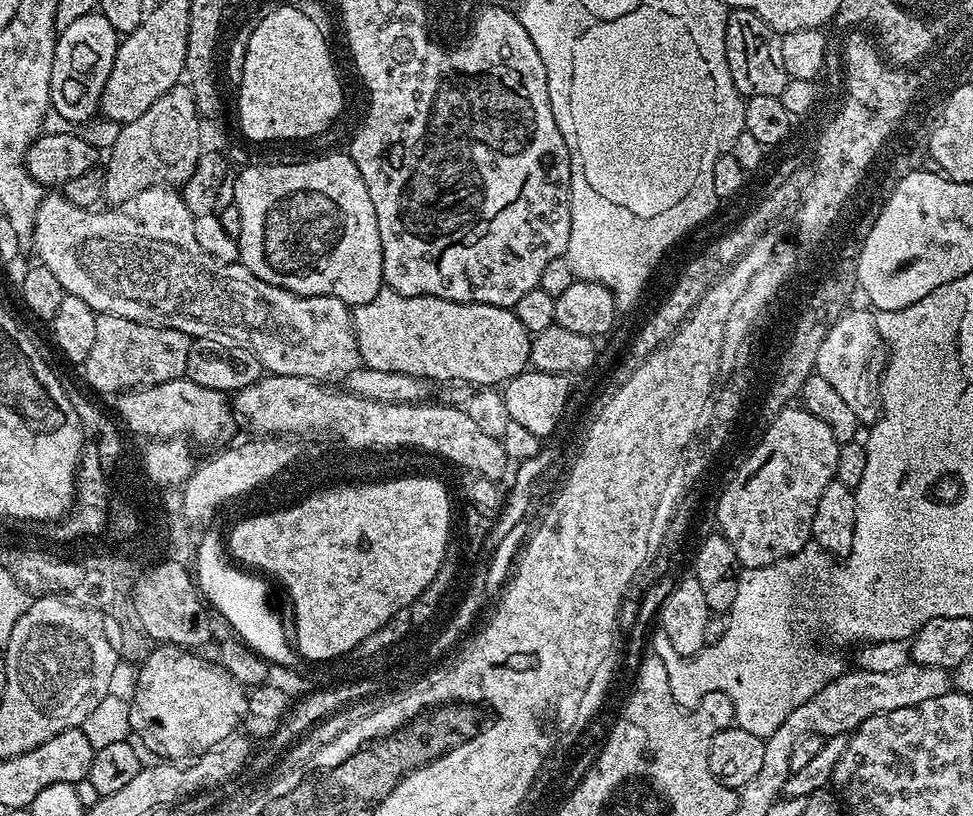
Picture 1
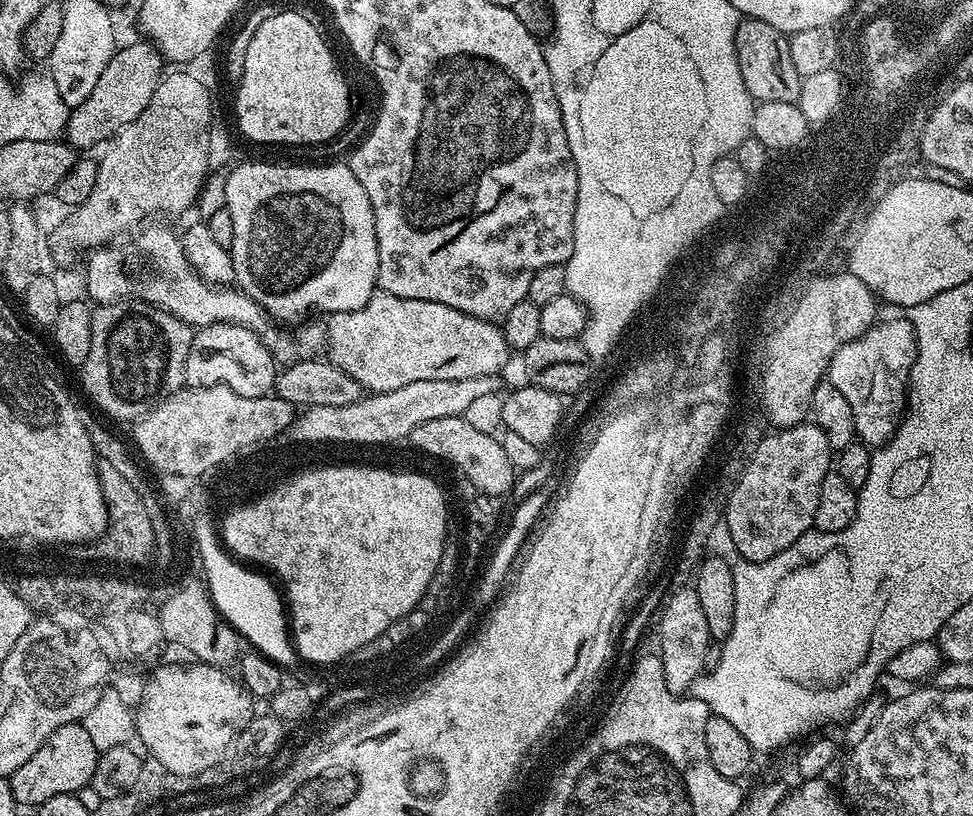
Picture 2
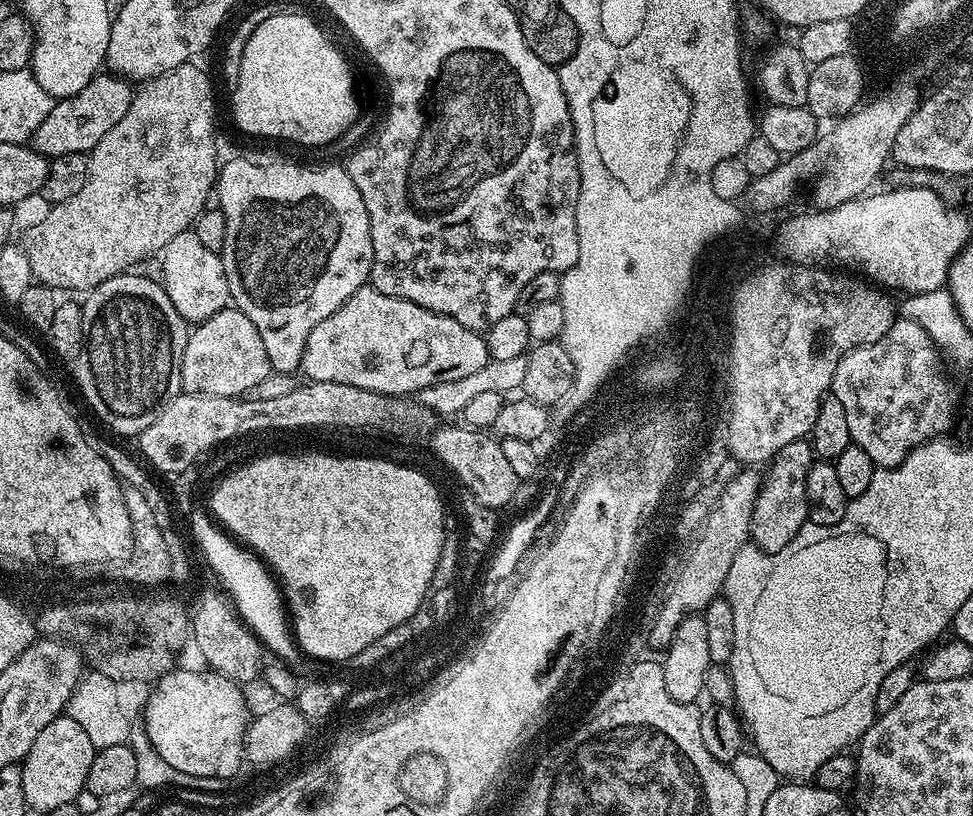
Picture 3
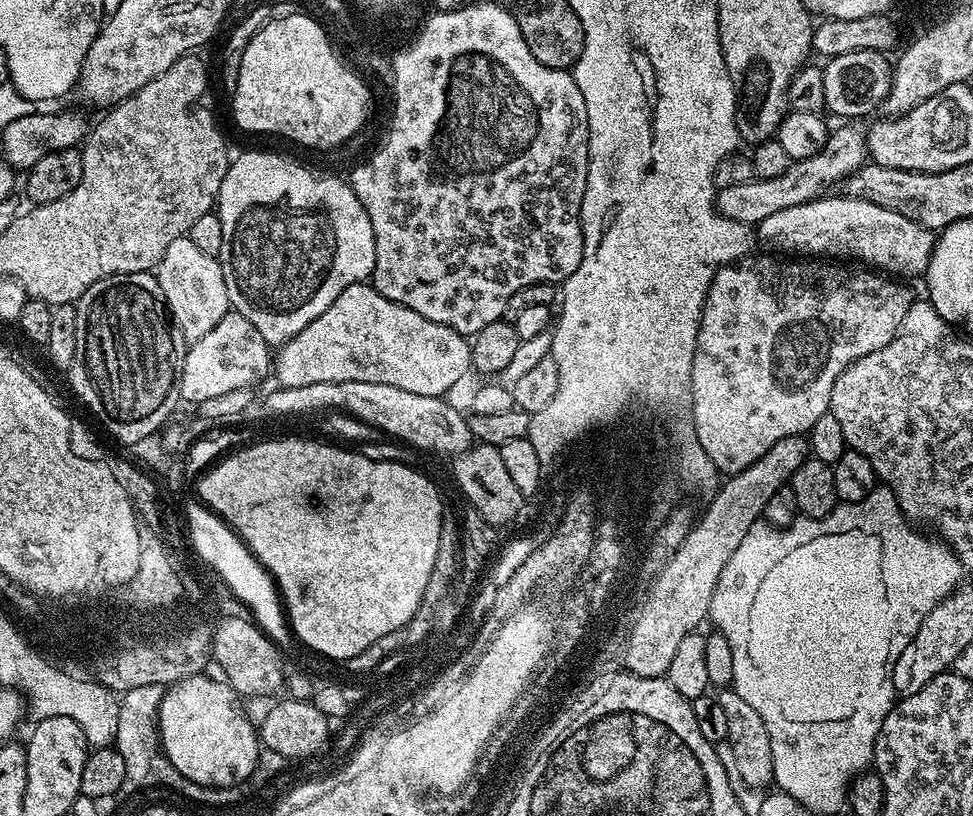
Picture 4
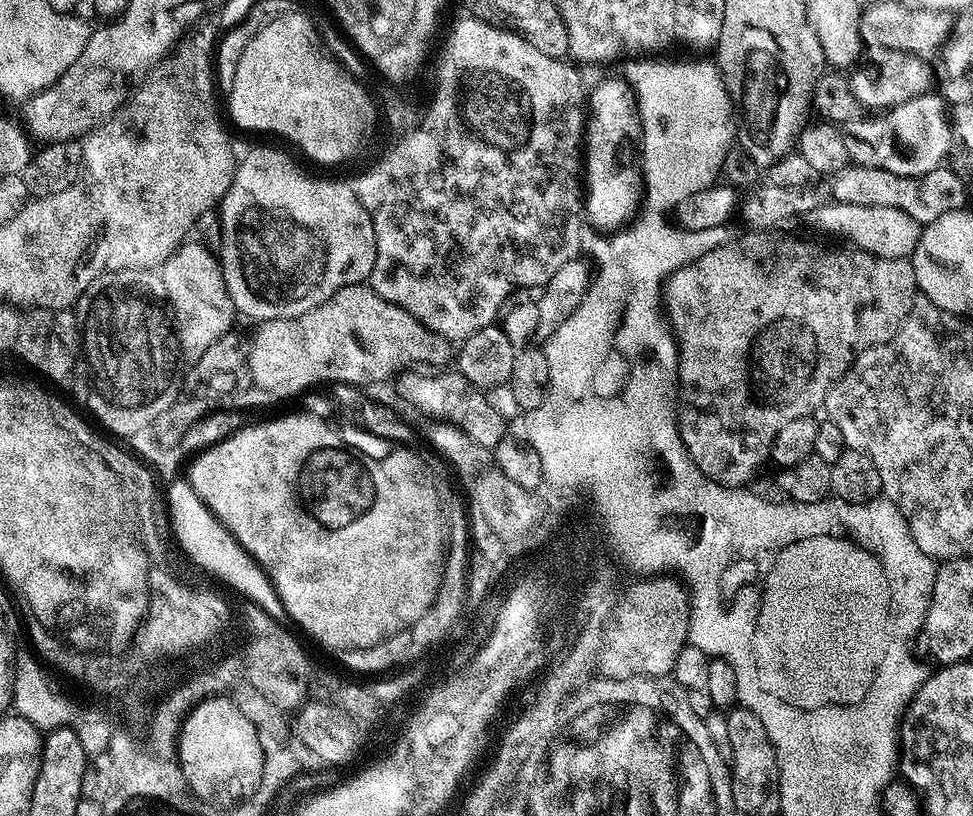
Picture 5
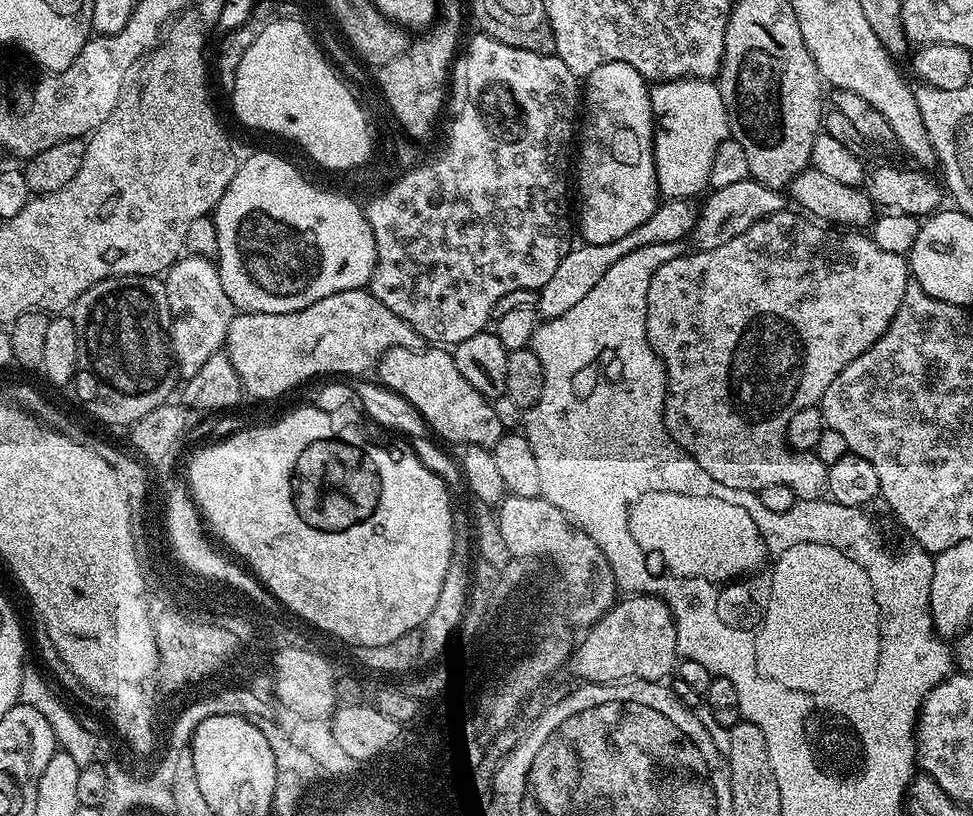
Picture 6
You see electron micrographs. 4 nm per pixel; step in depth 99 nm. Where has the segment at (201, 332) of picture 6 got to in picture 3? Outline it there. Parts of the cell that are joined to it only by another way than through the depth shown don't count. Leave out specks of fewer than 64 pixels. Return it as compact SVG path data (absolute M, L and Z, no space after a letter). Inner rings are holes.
M184 231L170 239L159 260L164 271L162 283L166 294L170 302L174 302L174 310L178 310L189 325L201 324L206 318L218 314L218 310L229 307L228 283L221 253L206 250L195 231Z

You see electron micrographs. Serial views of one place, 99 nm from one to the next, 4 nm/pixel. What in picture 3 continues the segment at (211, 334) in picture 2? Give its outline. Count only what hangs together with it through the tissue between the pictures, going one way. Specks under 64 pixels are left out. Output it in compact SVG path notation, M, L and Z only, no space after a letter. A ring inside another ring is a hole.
M229 306L189 331L186 350L182 354L180 387L190 394L244 398L250 386L265 380L271 371L270 358L266 358L266 346L262 346L258 326L254 326L254 322L250 322L250 318L246 318L239 308Z

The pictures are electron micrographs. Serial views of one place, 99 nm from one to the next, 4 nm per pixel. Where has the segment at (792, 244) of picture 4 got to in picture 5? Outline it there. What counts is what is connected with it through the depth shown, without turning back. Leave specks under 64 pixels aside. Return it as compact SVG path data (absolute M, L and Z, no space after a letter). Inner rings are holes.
M831 202L824 204L816 212L816 224L824 232L832 236L841 236L841 241L861 248L863 252L874 254L878 258L894 258L903 260L911 257L920 237L920 228L910 218L910 214L902 214L902 210L894 210L886 206L854 206Z

